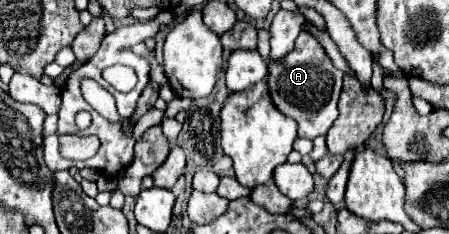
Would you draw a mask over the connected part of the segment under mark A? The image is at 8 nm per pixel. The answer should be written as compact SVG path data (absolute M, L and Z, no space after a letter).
M308 32L296 38L294 50L282 60L268 64L268 92L274 106L298 122L298 136L314 140L330 130L338 118L338 98L342 90L342 70L338 70L322 44Z

